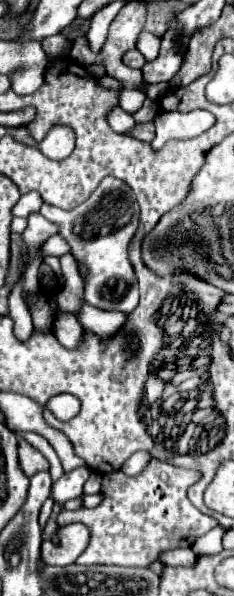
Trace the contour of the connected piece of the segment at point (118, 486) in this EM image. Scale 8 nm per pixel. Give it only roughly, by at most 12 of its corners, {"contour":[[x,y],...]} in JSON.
{"contour":[[158,459],[104,475],[76,563],[148,567],[218,521],[186,495],[198,471]]}

